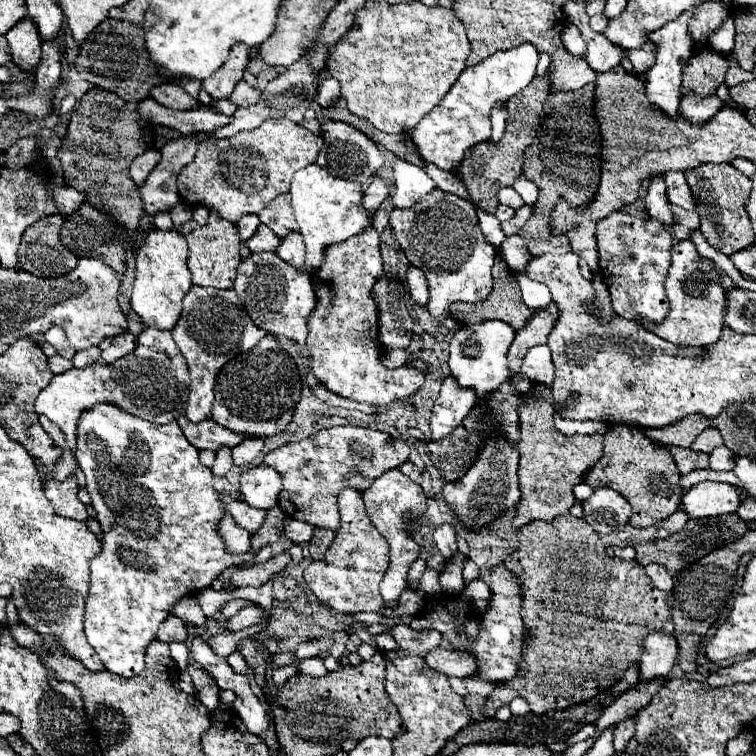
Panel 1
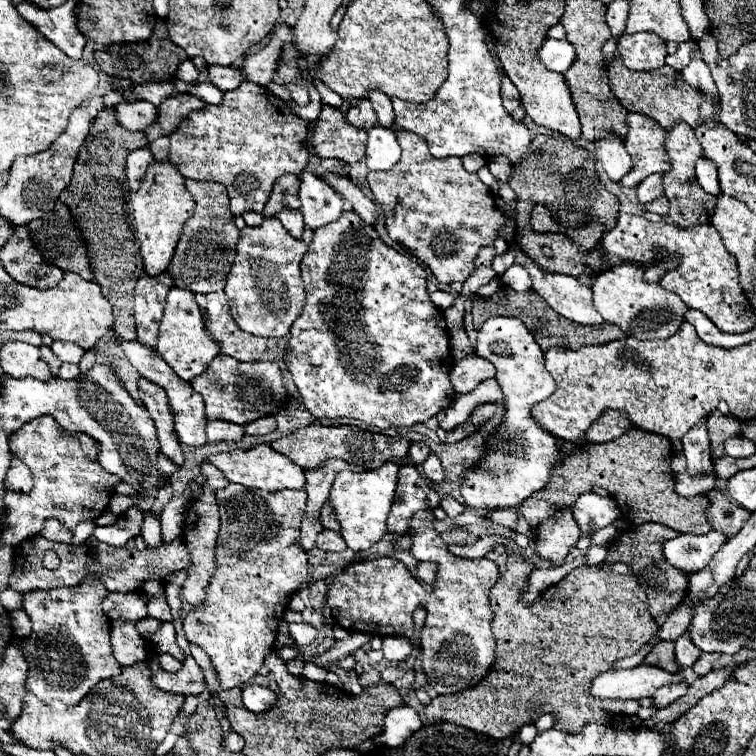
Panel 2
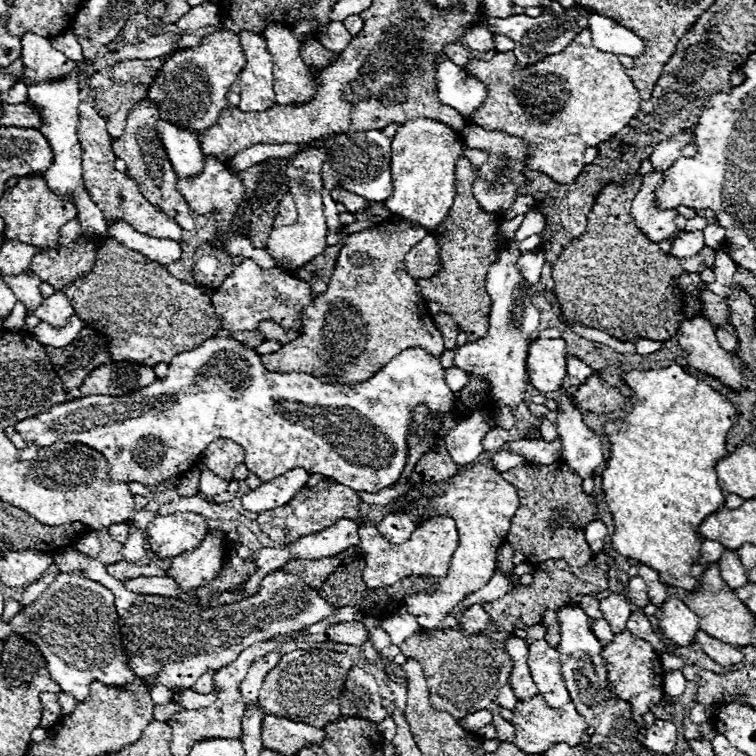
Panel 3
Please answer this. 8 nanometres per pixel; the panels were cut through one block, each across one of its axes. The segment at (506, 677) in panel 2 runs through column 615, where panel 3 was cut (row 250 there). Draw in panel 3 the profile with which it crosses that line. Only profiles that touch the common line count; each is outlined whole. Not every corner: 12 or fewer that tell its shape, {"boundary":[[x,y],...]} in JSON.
{"boundary":[[642,184],[600,190],[552,266],[566,324],[668,340],[686,318],[674,258],[636,226]]}

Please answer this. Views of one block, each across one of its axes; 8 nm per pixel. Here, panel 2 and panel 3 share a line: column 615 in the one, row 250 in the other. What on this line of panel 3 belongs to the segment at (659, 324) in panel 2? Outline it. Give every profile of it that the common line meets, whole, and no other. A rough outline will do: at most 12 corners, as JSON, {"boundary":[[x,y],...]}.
{"boundary":[[306,146],[286,164],[298,220],[270,232],[266,250],[296,270],[326,250],[322,164]]}

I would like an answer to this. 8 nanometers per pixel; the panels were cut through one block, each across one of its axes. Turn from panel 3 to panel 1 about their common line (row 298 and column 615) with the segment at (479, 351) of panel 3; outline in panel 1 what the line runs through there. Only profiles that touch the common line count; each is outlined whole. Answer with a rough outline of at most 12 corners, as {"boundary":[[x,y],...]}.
{"boundary":[[612,488],[582,502],[584,520],[602,534],[628,524],[632,508]]}

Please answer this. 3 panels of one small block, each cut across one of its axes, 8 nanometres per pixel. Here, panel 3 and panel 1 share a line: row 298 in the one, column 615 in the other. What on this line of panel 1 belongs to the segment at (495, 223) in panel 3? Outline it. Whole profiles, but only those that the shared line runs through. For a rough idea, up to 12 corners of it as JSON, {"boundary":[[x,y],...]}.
{"boundary":[[612,426],[584,482],[646,528],[678,510],[680,472],[642,430]]}

